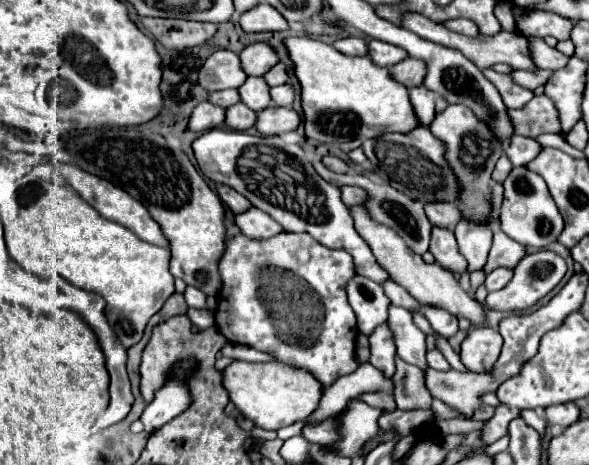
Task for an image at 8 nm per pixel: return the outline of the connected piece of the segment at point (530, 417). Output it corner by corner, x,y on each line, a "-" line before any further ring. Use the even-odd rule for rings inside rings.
524,410
521,413
521,417
526,421
528,425
533,427
536,430
537,428
544,429
544,430
536,430
541,438
544,435
545,429
547,427
547,423
544,419
540,418
534,410

